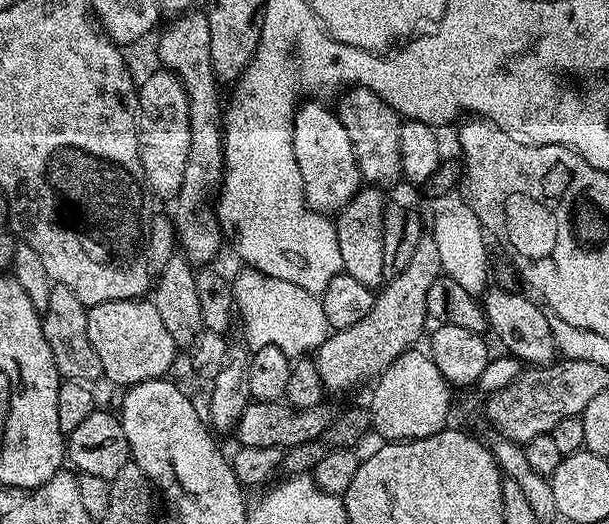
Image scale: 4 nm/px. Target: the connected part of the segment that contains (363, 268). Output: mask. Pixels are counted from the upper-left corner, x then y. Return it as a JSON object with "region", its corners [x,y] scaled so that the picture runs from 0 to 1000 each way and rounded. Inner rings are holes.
{"region":[[[619,357],[588,361],[581,376],[550,414],[562,515],[570,525],[576,525],[576,532],[596,540],[596,548],[614,555],[624,553],[635,536],[635,523],[629,510],[629,406],[635,378],[626,368],[631,366]]]}

